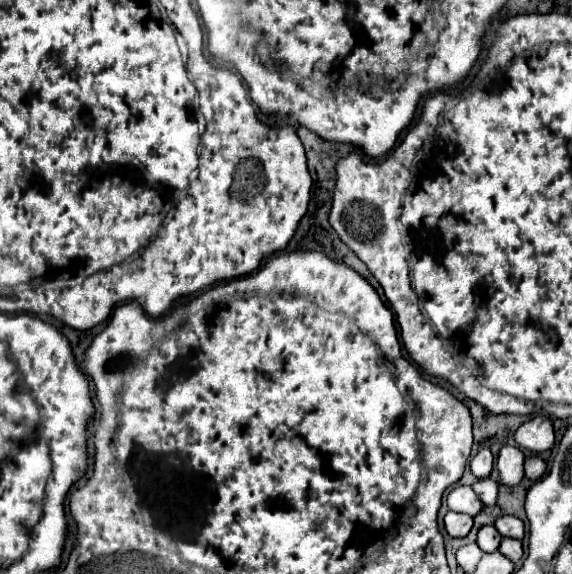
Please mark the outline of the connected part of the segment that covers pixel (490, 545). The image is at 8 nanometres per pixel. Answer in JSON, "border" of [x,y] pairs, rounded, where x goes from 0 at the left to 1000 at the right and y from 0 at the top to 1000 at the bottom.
{"border":[[[846,916],[836,927],[836,951],[843,955],[843,962],[867,962],[874,951],[874,927],[864,916]]]}

